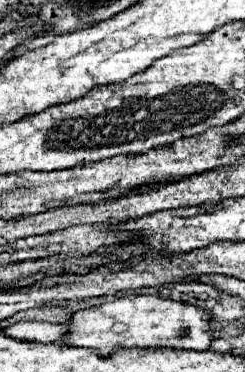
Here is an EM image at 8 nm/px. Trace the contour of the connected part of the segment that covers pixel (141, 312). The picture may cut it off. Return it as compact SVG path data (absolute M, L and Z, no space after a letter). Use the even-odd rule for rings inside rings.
M140 295L140 297L116 297L112 301L106 301L98 307L82 309L72 315L68 327L70 331L64 337L66 345L72 347L88 347L96 349L100 355L108 355L112 349L122 347L170 347L170 349L192 349L192 351L206 351L210 347L210 341L214 339L214 329L210 325L212 317L206 309L172 301L172 299L160 299L152 295Z

